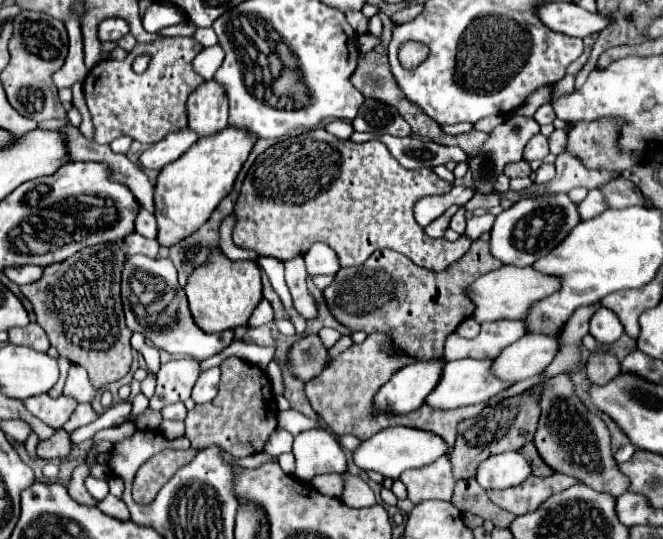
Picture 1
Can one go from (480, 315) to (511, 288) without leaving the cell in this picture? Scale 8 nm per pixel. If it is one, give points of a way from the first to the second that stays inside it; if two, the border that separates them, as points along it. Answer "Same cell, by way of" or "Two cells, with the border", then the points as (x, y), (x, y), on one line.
Same cell, by way of (495, 303)

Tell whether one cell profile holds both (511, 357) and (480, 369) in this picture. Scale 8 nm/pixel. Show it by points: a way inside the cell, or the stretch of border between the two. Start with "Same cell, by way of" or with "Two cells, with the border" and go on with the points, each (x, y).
Two cells, with the border (493, 359), (491, 371), (495, 374), (495, 377), (498, 377), (503, 381), (510, 381), (513, 383)

